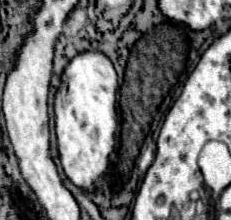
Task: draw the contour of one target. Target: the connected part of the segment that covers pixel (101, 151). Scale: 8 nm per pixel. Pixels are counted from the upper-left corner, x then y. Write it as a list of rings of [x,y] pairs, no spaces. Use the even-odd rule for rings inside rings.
[[[81,51],[65,67],[53,99],[55,137],[59,161],[71,183],[87,191],[95,189],[115,153],[117,131],[117,73],[111,59],[99,51]]]

